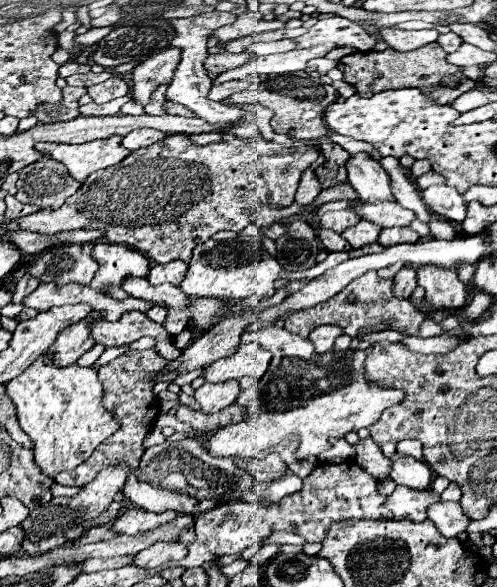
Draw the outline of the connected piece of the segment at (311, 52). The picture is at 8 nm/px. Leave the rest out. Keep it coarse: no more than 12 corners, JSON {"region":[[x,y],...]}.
{"region":[[335,46],[297,48],[259,56],[223,72],[215,84],[251,74],[289,74],[325,56]]}

